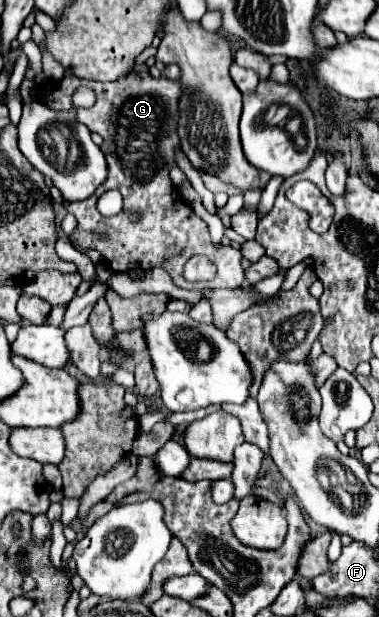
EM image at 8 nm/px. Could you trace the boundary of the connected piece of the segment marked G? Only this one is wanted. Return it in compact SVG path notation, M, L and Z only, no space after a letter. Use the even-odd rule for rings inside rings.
M144 67L132 71L124 81L116 83L84 81L70 73L64 73L64 79L58 87L48 85L44 89L48 107L70 109L72 95L82 85L94 89L96 103L90 109L76 109L76 119L104 139L102 151L108 161L108 177L104 185L98 187L98 191L118 189L124 197L124 209L114 217L100 215L96 211L96 193L80 203L70 203L68 213L72 213L78 221L76 231L70 235L74 247L80 251L90 247L98 249L114 273L126 273L130 269L148 271L154 267L162 267L170 273L172 281L184 289L234 289L236 285L242 285L244 269L240 267L242 255L238 253L238 249L230 249L224 245L214 249L208 225L190 209L190 205L178 199L168 175L170 165L174 163L174 147L178 145L176 123L180 83L166 77L154 79ZM192 255L206 255L218 267L218 273L212 281L190 283L182 277L182 267Z

